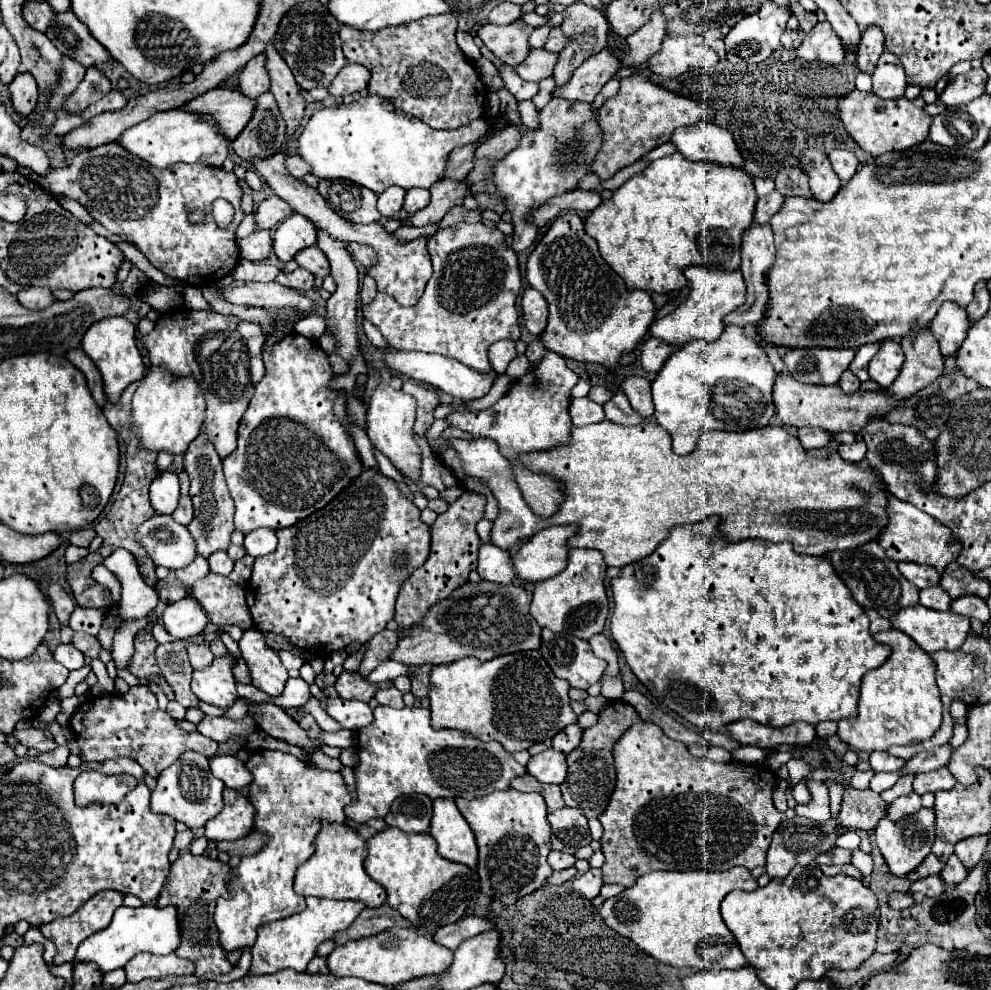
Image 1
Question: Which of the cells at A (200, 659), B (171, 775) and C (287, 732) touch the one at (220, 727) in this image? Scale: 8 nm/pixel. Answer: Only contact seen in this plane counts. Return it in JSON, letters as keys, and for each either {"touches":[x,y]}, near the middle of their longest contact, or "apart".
{"A":"apart","B":"apart","C":{"touches":[255,718]}}

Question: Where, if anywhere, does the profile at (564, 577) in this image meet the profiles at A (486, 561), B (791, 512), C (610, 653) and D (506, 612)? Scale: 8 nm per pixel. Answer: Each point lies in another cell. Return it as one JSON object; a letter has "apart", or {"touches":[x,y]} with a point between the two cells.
{"A":"apart","B":{"touches":[594,550]},"C":{"touches":[593,635]},"D":{"touches":[529,610]}}

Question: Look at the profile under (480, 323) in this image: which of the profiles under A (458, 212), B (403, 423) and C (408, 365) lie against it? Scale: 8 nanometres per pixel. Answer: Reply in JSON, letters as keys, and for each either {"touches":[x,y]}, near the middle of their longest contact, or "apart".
{"A":{"touches":[459,222]},"B":"apart","C":{"touches":[444,356]}}

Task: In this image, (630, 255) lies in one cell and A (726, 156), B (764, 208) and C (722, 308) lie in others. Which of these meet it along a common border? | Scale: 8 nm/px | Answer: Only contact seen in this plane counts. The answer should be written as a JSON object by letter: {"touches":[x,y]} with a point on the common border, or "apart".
{"A":{"touches":[707,161]},"B":{"touches":[754,209]},"C":{"touches":[707,267]}}

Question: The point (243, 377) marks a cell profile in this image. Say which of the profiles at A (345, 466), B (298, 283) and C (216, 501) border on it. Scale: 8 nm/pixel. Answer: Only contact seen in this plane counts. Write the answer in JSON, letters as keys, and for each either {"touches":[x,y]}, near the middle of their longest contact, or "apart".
{"A":{"touches":[249,401]},"B":"apart","C":{"touches":[213,444]}}

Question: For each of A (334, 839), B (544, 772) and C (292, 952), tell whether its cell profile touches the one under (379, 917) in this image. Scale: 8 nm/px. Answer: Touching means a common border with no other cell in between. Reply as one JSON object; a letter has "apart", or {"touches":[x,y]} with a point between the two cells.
{"A":{"touches":[378,905]},"B":"apart","C":{"touches":[349,924]}}

